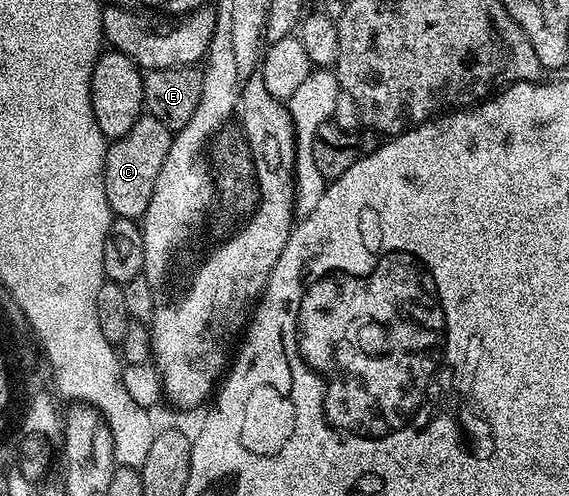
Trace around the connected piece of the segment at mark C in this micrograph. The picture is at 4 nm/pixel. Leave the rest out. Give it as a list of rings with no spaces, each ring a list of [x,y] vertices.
[[[142,115],[126,131],[126,135],[115,138],[108,146],[104,160],[104,186],[106,203],[110,203],[116,217],[131,221],[143,218],[146,207],[150,205],[150,195],[156,182],[158,171],[172,146],[173,130],[167,129],[158,119]]]

